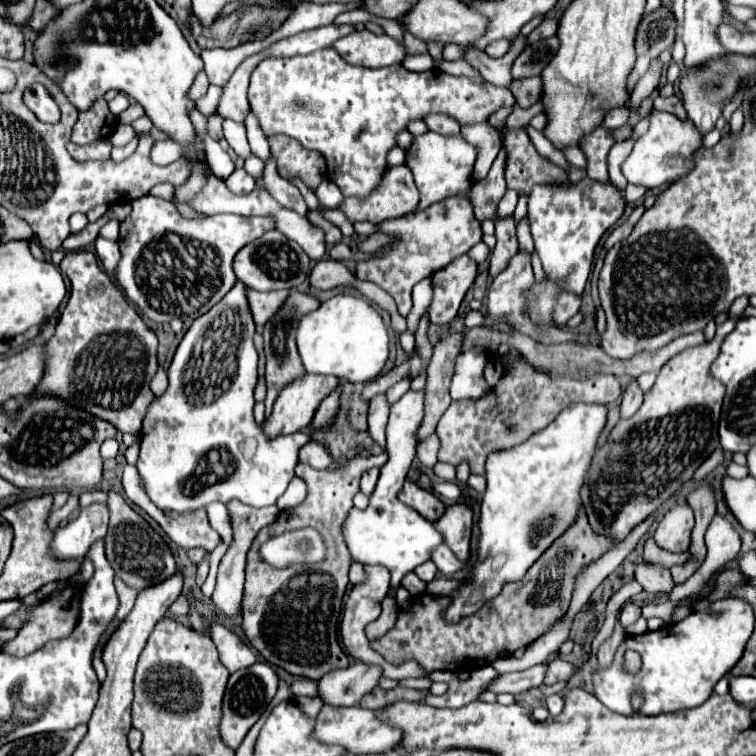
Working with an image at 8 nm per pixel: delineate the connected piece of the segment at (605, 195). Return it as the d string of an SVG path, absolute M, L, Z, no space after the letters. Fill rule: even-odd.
M583 179L579 185L535 185L529 197L529 227L535 243L535 251L543 263L545 275L559 283L561 291L583 295L585 283L591 273L593 253L601 235L615 225L623 215L625 199L617 193L613 185L593 185L593 181Z

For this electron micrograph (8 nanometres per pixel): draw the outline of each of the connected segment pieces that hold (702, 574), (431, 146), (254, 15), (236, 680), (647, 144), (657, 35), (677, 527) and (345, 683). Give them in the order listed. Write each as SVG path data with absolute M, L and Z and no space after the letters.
M715 515L705 533L705 545L707 545L707 557L703 565L695 575L689 577L689 581L685 581L683 585L675 585L671 589L669 601L679 601L697 593L709 577L719 573L729 561L733 561L739 555L741 537L725 517Z
M423 133L413 137L413 143L409 145L409 149L405 149L405 165L413 171L417 189L421 193L421 201L417 211L427 209L429 205L457 195L457 193L465 193L473 187L471 179L471 171L473 171L473 163L477 161L477 153L479 149L475 145L471 145L469 141L463 139L463 135L439 135L439 133Z
M241 7L225 19L217 19L209 29L203 29L201 23L193 17L191 33L197 39L201 49L215 47L235 47L239 43L265 39L271 31L275 31L291 7L285 9L263 9L263 7Z
M255 663L251 667L235 671L229 677L225 697L223 697L223 717L221 717L221 725L219 725L219 735L227 747L237 749L237 745L241 745L245 733L255 725L261 711L273 699L273 695L277 691L277 681L279 679L269 663Z
M653 109L649 115L647 133L643 133L637 139L631 155L623 161L621 171L629 183L643 185L647 189L655 189L655 187L661 187L665 183L673 183L679 177L683 177L685 173L689 173L693 167L691 155L699 147L701 147L701 133L695 129L693 121L689 121L689 119L679 121L665 111Z
M661 7L655 13L645 13L641 29L637 29L637 63L629 77L629 91L635 81L647 71L649 61L659 57L667 47L673 47L675 41L675 17L671 9Z
M673 505L659 521L655 541L671 553L683 553L689 549L689 535L693 529L693 509L689 505Z
M355 661L345 669L337 669L321 677L321 699L335 707L359 705L359 701L377 687L381 675L383 673L377 665Z

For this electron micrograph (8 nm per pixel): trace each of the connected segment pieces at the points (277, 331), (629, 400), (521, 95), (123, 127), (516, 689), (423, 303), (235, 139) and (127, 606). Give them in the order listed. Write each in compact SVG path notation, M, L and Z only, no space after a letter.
M291 289L289 297L283 301L283 305L279 307L279 311L265 323L263 327L263 341L265 341L265 357L267 357L267 371L265 371L265 381L267 381L267 397L265 397L265 411L271 411L279 391L283 389L283 385L287 385L291 379L301 377L301 373L305 373L301 357L297 353L297 345L295 345L295 333L299 327L299 319L311 311L315 311L319 307L319 301L313 295L301 293Z
M633 381L625 393L623 393L623 399L621 399L621 419L629 419L633 417L633 413L637 413L637 409L641 407L643 403L643 393L637 385L637 381Z
M531 77L531 79L519 79L511 83L511 93L515 97L515 105L519 107L531 107L539 101L539 93L541 93L541 79L539 77Z
M121 123L121 125L117 125L117 129L115 129L113 135L111 135L111 143L113 143L115 147L121 147L121 145L129 143L135 135L137 135L137 133L135 133L135 129L133 129L129 123Z
M545 663L535 665L531 669L519 671L519 673L505 673L493 679L487 687L487 691L493 693L523 693L531 687L539 687L545 675Z
M423 279L413 287L413 309L411 309L407 327L417 329L417 319L423 315L423 309L429 307L431 297L433 297L433 291L431 291L431 285L429 285L429 279Z
M225 119L223 121L223 131L225 131L225 139L227 143L235 149L235 153L239 157L247 157L249 155L249 143L247 143L247 135L245 135L245 127L239 125L237 121Z
M115 577L115 588L120 602L117 619L123 621L123 619L131 613L131 609L133 609L135 597L137 597L137 591L135 591L135 589L129 589L119 577Z

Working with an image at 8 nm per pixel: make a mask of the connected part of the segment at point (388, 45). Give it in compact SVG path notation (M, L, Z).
M353 31L333 45L345 57L345 61L361 67L389 67L401 63L407 57L405 45L387 33L375 35L371 31Z

